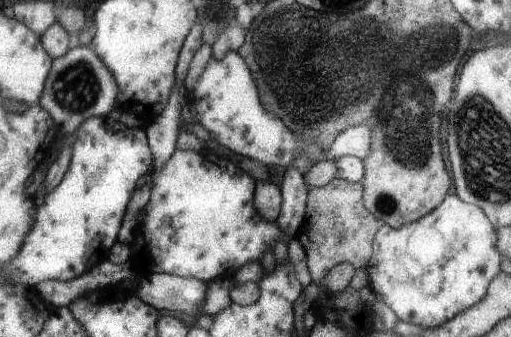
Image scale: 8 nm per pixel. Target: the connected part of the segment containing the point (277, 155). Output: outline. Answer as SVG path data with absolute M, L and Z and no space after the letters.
M230 51L222 60L216 60L216 58L211 57L208 64L206 64L204 72L202 72L202 76L196 80L189 99L192 100L192 106L194 106L194 110L198 114L200 124L208 130L212 140L216 140L218 144L230 148L236 155L248 157L250 160L255 160L268 166L289 167L298 156L306 156L310 162L316 164L322 160L328 160L328 158L338 158L344 155L352 155L364 160L370 154L372 138L370 138L370 128L366 124L362 124L362 126L348 126L346 130L342 130L336 136L334 142L328 148L322 148L318 142L306 140L304 136L300 136L300 134L292 132L290 128L286 128L286 124L282 122L281 118L274 116L272 112L266 110L265 106L262 106L261 98L258 96L258 88L254 84L253 73L248 63L238 52Z

